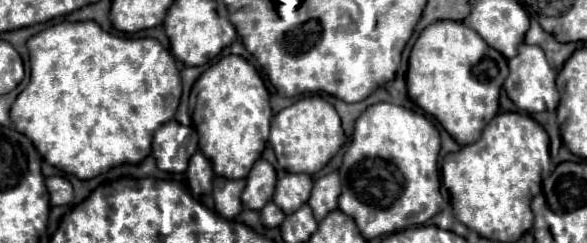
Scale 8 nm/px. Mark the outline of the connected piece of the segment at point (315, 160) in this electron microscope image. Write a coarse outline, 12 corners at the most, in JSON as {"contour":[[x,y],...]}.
{"contour":[[303,97],[271,121],[287,173],[317,173],[343,147],[335,107]]}

